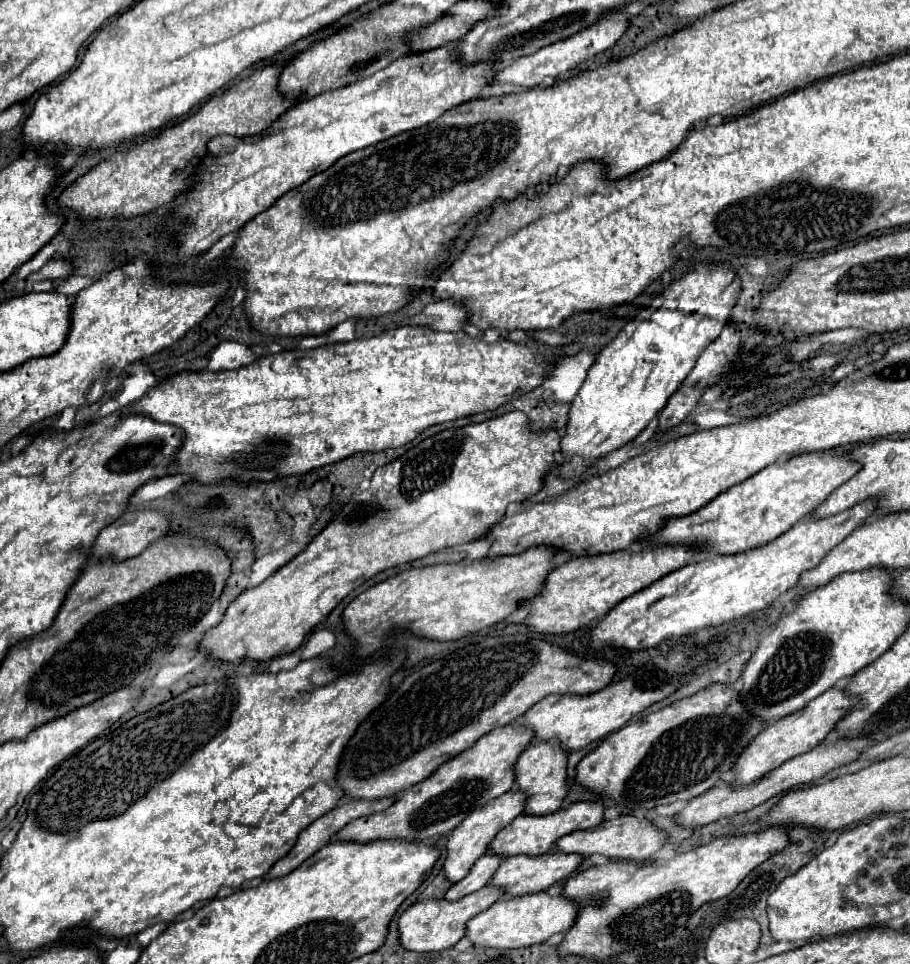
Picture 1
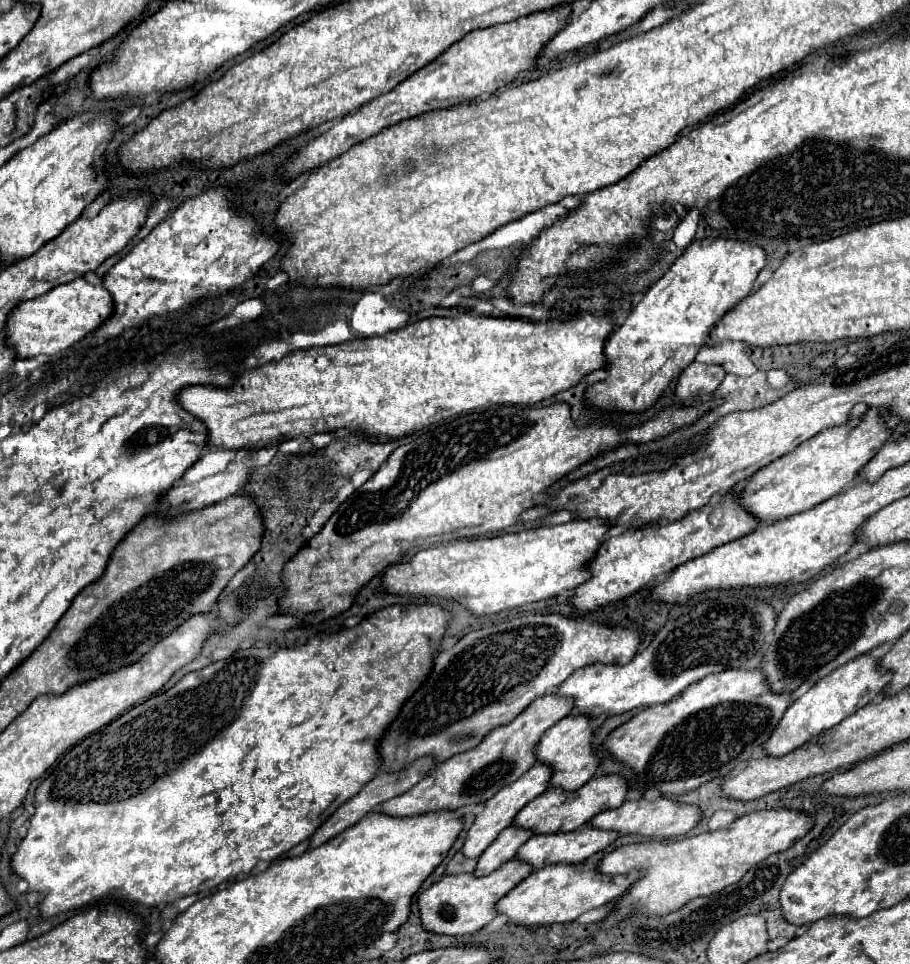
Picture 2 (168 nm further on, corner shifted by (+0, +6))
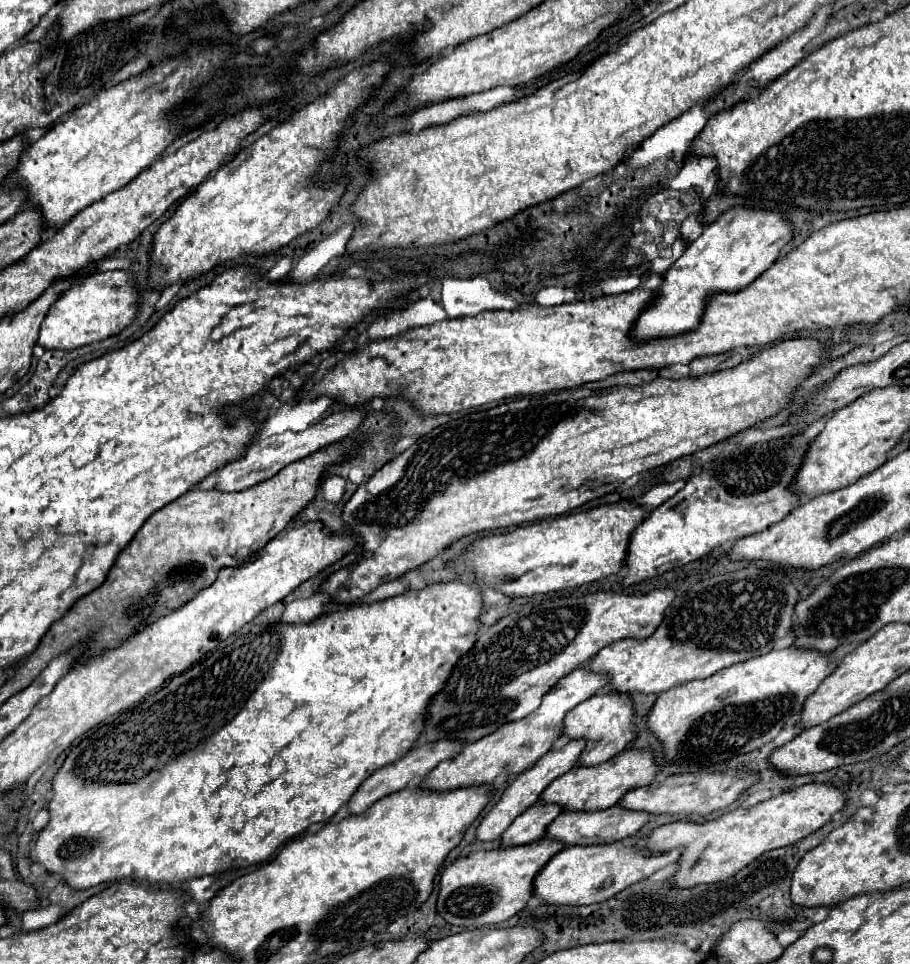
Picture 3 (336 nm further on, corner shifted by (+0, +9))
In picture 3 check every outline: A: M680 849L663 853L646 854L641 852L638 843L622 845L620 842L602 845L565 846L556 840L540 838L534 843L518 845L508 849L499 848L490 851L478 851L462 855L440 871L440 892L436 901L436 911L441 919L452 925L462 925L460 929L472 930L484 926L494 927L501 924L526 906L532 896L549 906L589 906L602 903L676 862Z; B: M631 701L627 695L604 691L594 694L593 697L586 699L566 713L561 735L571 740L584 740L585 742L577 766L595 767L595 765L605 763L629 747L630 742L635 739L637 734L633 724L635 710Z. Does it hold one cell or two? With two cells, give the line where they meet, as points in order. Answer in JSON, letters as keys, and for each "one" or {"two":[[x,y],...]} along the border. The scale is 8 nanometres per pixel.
{"A":{"two":[[564,845],[531,880],[531,893],[533,895]]},"B":"one"}

